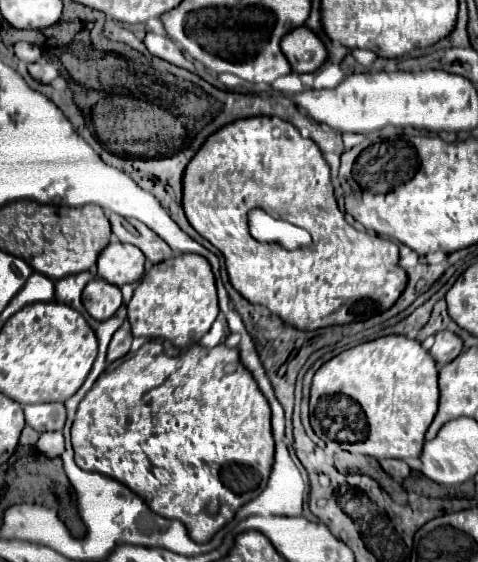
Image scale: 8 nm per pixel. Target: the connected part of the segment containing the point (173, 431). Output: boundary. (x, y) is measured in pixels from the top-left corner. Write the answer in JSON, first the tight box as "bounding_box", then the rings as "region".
{"bounding_box":[72,340,274,542],"region":[[[150,340],[138,352],[130,352],[124,358],[108,364],[108,368],[100,374],[100,378],[94,382],[94,386],[82,398],[76,418],[74,418],[74,424],[72,424],[74,460],[82,470],[102,472],[102,474],[126,484],[132,492],[142,496],[156,514],[160,514],[164,518],[176,518],[182,524],[186,524],[192,540],[208,542],[220,528],[224,528],[234,518],[238,508],[242,508],[244,504],[254,500],[254,496],[258,496],[268,484],[272,464],[274,464],[274,436],[272,436],[270,416],[272,416],[272,412],[270,412],[268,400],[262,396],[262,392],[260,392],[258,384],[254,382],[254,378],[250,376],[250,372],[242,366],[240,354],[236,348],[228,348],[226,344],[218,344],[214,348],[204,348],[204,346],[196,344],[180,356],[168,356],[164,352],[164,348],[160,346],[160,342]]]}

